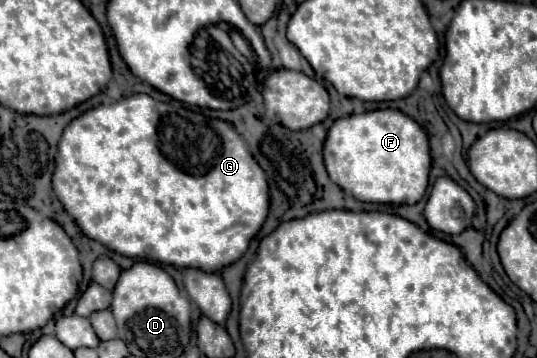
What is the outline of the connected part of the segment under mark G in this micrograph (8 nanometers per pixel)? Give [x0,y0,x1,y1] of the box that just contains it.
[52,95,268,273]

